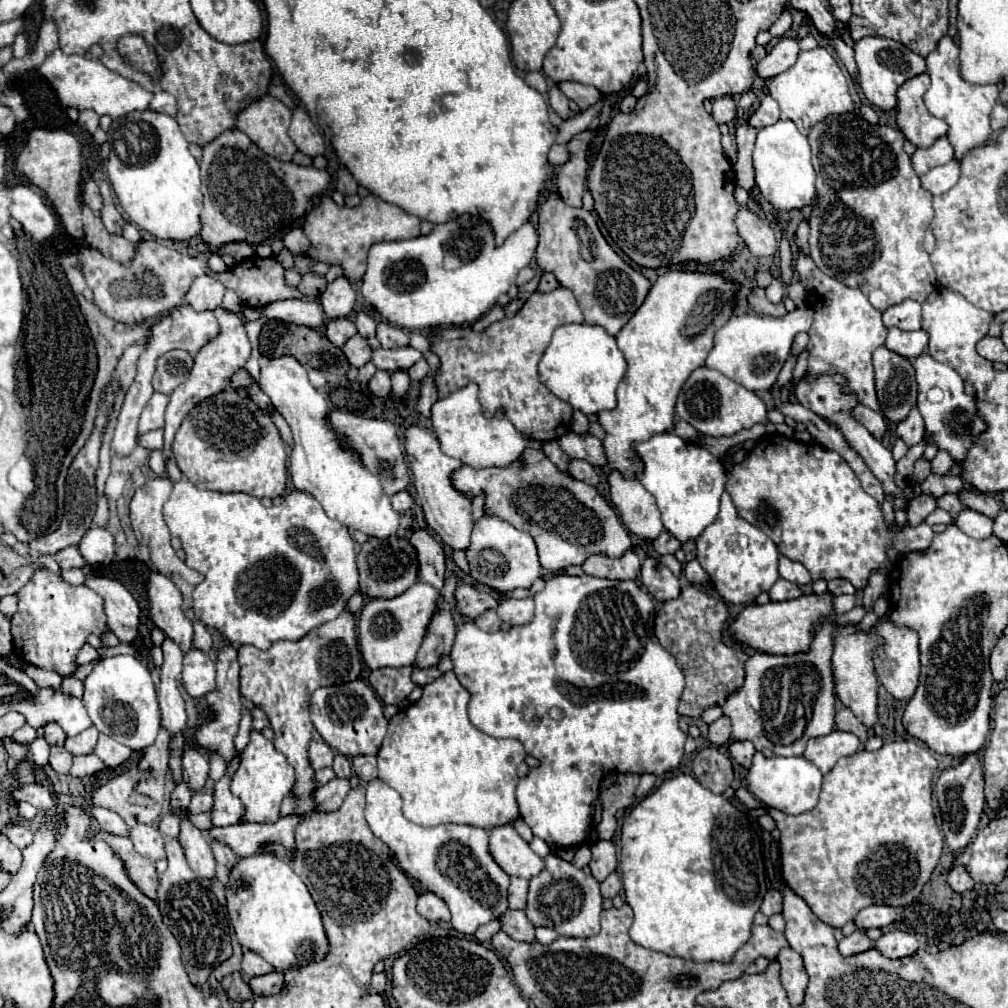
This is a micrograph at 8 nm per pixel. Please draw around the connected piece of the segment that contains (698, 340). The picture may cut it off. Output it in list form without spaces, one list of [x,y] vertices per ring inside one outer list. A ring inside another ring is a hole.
[[[667,270],[657,278],[641,308],[617,334],[617,346],[619,350],[623,350],[623,356],[627,358],[627,372],[617,386],[617,408],[599,412],[599,422],[607,432],[607,438],[603,442],[607,454],[607,466],[601,470],[609,472],[617,468],[619,472],[623,472],[623,476],[635,478],[635,474],[643,468],[637,454],[631,450],[631,444],[649,440],[653,434],[669,432],[673,428],[677,394],[685,384],[685,380],[689,378],[689,374],[695,368],[705,366],[705,358],[711,352],[711,346],[715,344],[713,340],[715,332],[729,322],[733,310],[737,308],[737,294],[739,294],[739,284],[731,282],[721,272],[695,274],[687,270]]]

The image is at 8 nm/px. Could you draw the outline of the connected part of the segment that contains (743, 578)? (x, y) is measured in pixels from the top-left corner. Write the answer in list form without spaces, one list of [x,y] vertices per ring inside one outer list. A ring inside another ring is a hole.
[[[727,492],[721,498],[721,510],[717,520],[697,538],[697,560],[703,570],[709,574],[719,596],[731,604],[749,606],[757,600],[761,592],[769,592],[769,588],[777,582],[777,562],[779,550],[773,540],[763,534],[757,526],[745,522],[737,516],[737,510]]]

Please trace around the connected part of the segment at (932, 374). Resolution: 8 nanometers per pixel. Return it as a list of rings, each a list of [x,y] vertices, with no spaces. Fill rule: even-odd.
[[[921,354],[913,364],[919,384],[917,408],[925,420],[925,442],[935,444],[939,450],[949,452],[949,456],[955,462],[963,462],[975,438],[987,428],[983,418],[979,418],[975,396],[969,396],[965,392],[963,378],[951,366],[937,362],[933,356]]]

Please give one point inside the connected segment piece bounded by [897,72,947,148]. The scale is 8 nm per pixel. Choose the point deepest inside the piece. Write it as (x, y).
(918, 124)

